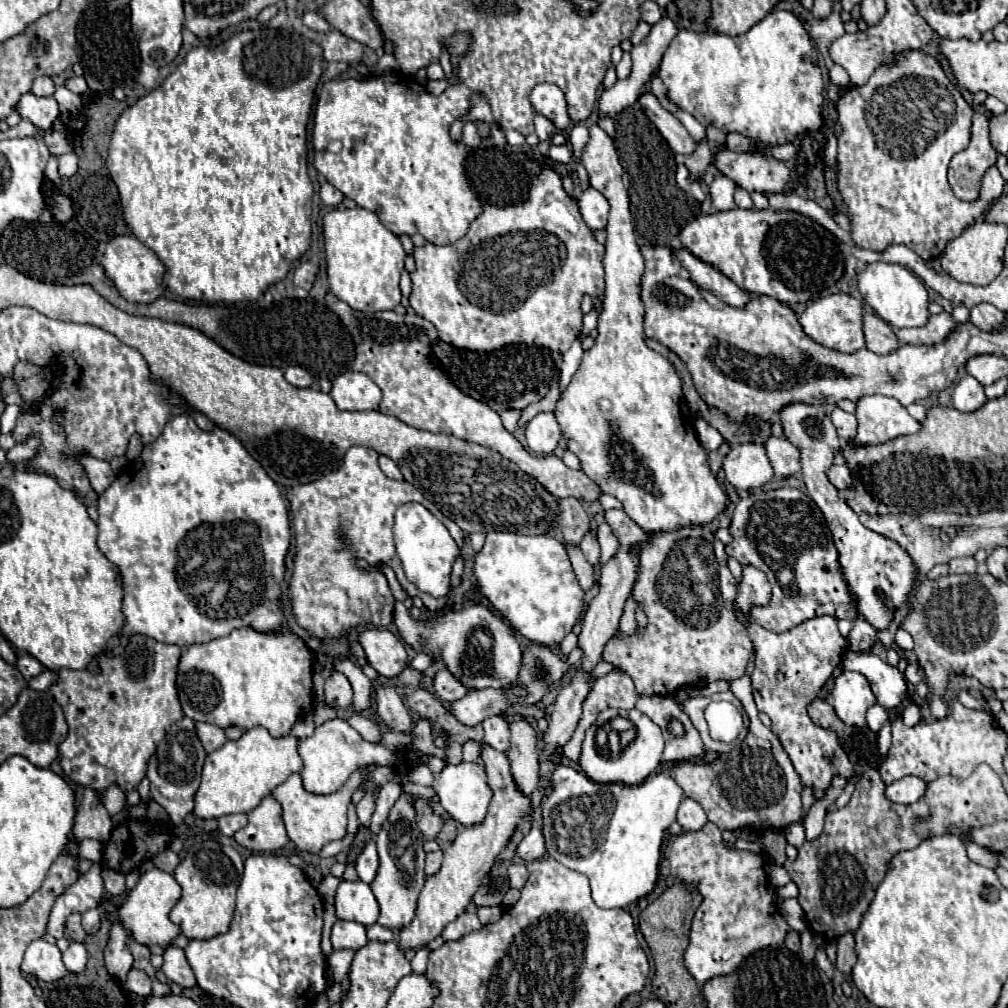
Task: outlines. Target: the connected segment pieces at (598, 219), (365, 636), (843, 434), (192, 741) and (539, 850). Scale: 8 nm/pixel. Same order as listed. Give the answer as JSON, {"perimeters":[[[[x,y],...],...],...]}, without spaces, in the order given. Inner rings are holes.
{"perimeters":[[[[595,188],[583,190],[581,202],[579,202],[579,210],[581,210],[581,216],[583,216],[585,224],[587,224],[593,232],[607,228],[609,202],[607,202],[607,198],[603,198],[603,194],[599,194]]],[[[365,628],[359,634],[359,644],[365,652],[367,662],[387,678],[397,676],[407,666],[405,646],[399,642],[395,634],[383,628]]],[[[835,408],[831,414],[831,422],[837,428],[837,434],[841,440],[851,440],[857,434],[857,420],[853,414],[843,412],[841,408]]],[[[183,718],[183,720],[175,722],[175,726],[171,726],[171,730],[163,738],[163,742],[157,746],[157,752],[149,760],[147,778],[151,782],[151,788],[159,790],[159,794],[163,796],[163,800],[159,800],[159,802],[165,808],[165,812],[169,814],[173,825],[180,825],[183,818],[193,810],[193,794],[199,786],[199,774],[201,774],[205,756],[207,756],[207,752],[203,750],[201,742],[195,734],[195,722],[191,722],[191,718]],[[171,748],[183,748],[183,764],[177,764],[173,760]]],[[[531,828],[523,840],[517,846],[517,856],[523,862],[533,862],[541,856],[545,856],[545,842],[543,842],[543,834],[539,828]]]]}

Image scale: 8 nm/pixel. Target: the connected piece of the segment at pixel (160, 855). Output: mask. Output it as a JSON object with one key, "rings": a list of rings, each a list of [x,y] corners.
{"rings":[[[165,848],[163,852],[157,852],[151,860],[153,860],[153,864],[155,864],[157,868],[161,868],[161,870],[165,870],[165,872],[169,872],[169,874],[173,874],[175,866],[179,864],[179,856],[177,856],[173,850],[169,850],[169,848]]]}

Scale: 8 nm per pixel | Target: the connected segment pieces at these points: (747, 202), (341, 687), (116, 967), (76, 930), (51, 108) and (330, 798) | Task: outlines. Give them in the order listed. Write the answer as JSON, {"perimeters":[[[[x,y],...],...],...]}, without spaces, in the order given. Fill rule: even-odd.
{"perimeters":[[[[741,187],[736,188],[734,200],[739,208],[751,209],[754,206],[750,193]]],[[[333,672],[325,680],[325,702],[333,708],[347,708],[351,704],[351,698],[353,698],[353,690],[345,674]]],[[[113,922],[111,938],[105,948],[105,968],[113,978],[123,982],[131,966],[133,966],[133,956],[127,948],[127,932],[119,926],[119,922]]],[[[71,914],[65,922],[65,928],[67,928],[67,934],[69,934],[71,940],[75,940],[75,942],[85,940],[85,932],[81,928],[81,914]]],[[[31,92],[21,96],[15,110],[19,112],[19,116],[23,120],[33,122],[41,130],[51,128],[51,124],[59,116],[59,106],[57,106],[57,102],[53,98],[39,98],[39,96],[31,94]]],[[[359,766],[339,792],[327,794],[327,796],[317,796],[317,794],[307,794],[307,790],[303,790],[303,782],[301,782],[299,774],[291,774],[283,784],[279,784],[271,792],[283,808],[283,820],[285,820],[289,840],[293,840],[299,850],[313,852],[313,854],[317,854],[323,848],[323,844],[341,840],[345,836],[345,828],[347,828],[347,806],[351,802],[351,794],[363,782],[365,782],[365,766]]]]}

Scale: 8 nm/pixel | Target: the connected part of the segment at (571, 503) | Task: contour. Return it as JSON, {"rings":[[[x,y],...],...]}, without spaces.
{"rings":[[[561,498],[557,522],[559,522],[559,528],[565,536],[565,540],[579,544],[591,524],[591,516],[583,510],[583,506],[577,498]]]}

